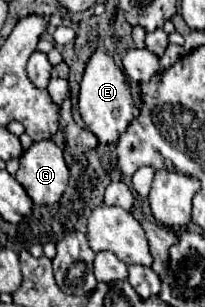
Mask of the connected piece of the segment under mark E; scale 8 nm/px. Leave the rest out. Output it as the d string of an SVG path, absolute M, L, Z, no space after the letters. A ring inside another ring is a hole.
M98 48L86 62L78 92L78 112L86 124L86 130L90 130L102 144L116 144L136 114L128 78L114 56L110 56L104 48Z

